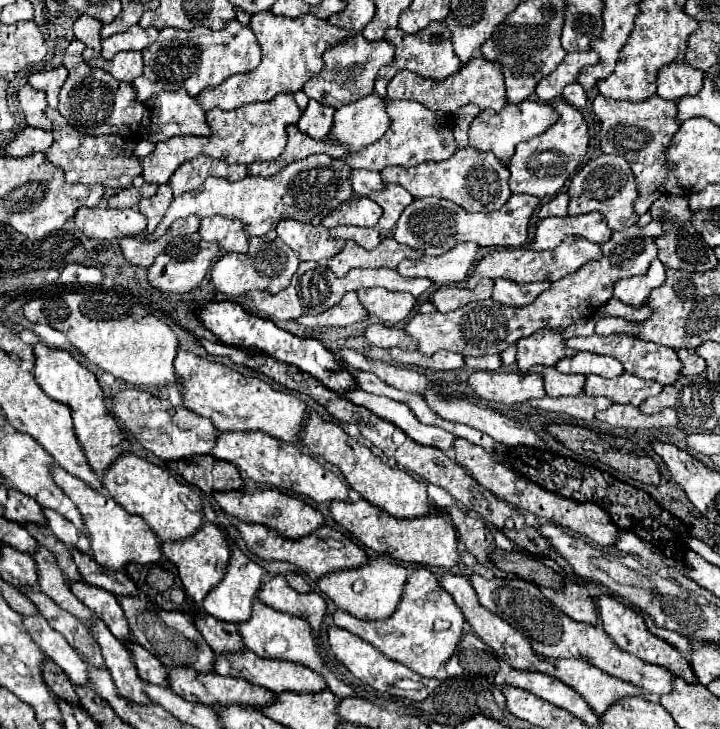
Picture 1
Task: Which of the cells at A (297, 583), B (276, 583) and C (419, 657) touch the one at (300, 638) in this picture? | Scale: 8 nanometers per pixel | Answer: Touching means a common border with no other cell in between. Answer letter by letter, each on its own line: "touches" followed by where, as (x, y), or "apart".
A: apart
B: touches (287, 613)
C: apart

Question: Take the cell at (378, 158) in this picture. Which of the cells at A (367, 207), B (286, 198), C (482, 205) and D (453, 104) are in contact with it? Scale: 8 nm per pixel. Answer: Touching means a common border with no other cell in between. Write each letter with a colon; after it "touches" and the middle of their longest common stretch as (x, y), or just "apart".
A: apart
B: touches (346, 163)
C: touches (419, 164)
D: touches (422, 104)

